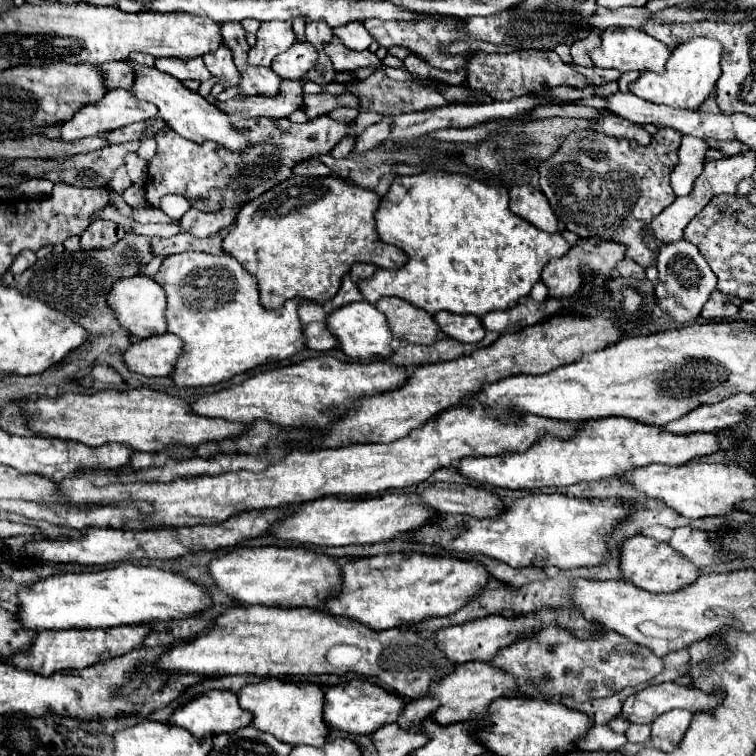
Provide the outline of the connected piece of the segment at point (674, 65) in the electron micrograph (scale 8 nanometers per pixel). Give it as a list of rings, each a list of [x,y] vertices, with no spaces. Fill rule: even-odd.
[[[693,37],[691,41],[681,43],[671,53],[665,65],[665,73],[645,71],[635,83],[631,83],[631,93],[651,103],[663,103],[663,105],[683,107],[683,109],[697,109],[713,93],[715,83],[721,77],[721,65],[719,65],[721,53],[723,53],[723,45],[717,39]]]

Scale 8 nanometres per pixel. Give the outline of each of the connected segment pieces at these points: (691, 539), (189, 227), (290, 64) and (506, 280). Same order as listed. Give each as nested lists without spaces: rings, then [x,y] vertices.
[[[679,527],[673,531],[673,537],[667,541],[667,545],[697,567],[715,565],[715,545],[707,541],[707,531]]]
[[[223,207],[219,213],[203,213],[199,209],[189,209],[181,217],[181,227],[195,237],[209,237],[233,225],[237,212],[237,208],[231,207]]]
[[[295,41],[285,53],[281,53],[279,57],[273,59],[271,69],[275,73],[279,73],[281,79],[293,79],[293,81],[301,81],[317,63],[317,49],[303,41]]]
[[[417,173],[395,177],[387,197],[375,213],[377,233],[381,241],[397,245],[409,255],[409,261],[401,269],[377,269],[373,277],[359,281],[359,289],[369,303],[381,297],[401,297],[409,303],[429,311],[451,311],[451,313],[471,313],[485,315],[499,309],[511,309],[521,297],[527,297],[535,283],[539,283],[543,267],[551,259],[563,257],[571,245],[561,233],[539,231],[529,221],[517,217],[509,209],[509,193],[503,185],[487,185],[485,181],[475,181],[467,175],[447,175],[447,173]]]

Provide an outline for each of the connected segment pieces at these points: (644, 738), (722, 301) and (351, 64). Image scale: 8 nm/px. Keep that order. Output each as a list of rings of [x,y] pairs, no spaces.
[[[629,725],[629,729],[625,731],[625,737],[629,743],[647,743],[649,735],[651,735],[649,725]]]
[[[713,291],[709,301],[705,303],[701,317],[705,321],[725,321],[725,315],[737,315],[737,305],[731,303],[731,299],[719,291]]]
[[[333,35],[333,41],[323,45],[323,51],[331,59],[335,71],[355,71],[359,67],[369,67],[369,65],[375,69],[383,67],[375,53],[371,53],[369,49],[367,51],[353,51],[349,47],[345,47],[337,35]]]

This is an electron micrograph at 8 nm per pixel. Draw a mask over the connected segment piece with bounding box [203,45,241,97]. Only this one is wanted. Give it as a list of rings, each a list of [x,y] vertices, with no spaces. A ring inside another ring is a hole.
[[[223,45],[223,49],[217,49],[215,53],[207,53],[207,57],[203,57],[207,69],[211,69],[211,75],[217,77],[221,83],[217,83],[211,89],[211,95],[217,97],[221,91],[229,89],[229,87],[237,87],[241,73],[237,71],[235,63],[233,63],[233,53],[229,47]]]

